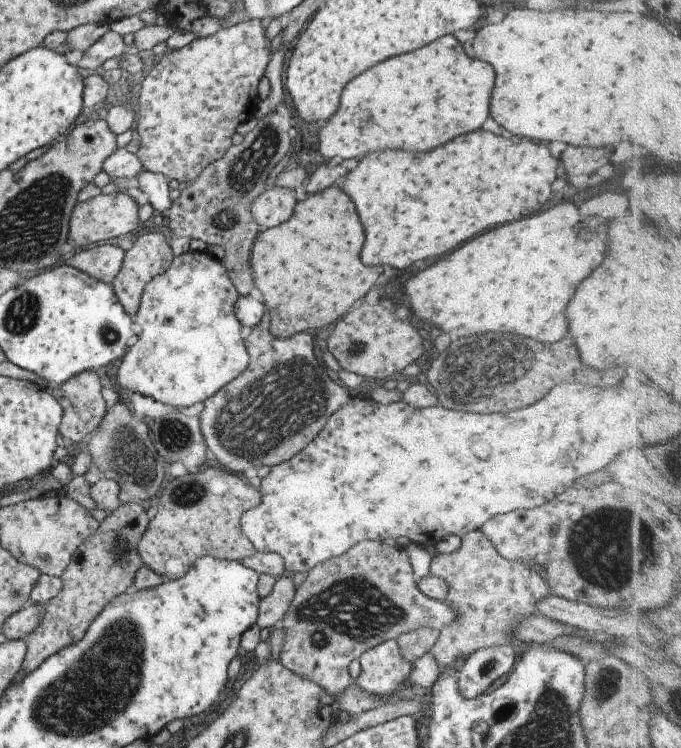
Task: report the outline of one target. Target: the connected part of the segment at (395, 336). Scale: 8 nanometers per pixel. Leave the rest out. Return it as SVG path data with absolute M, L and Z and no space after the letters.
M379 300L377 304L359 304L335 324L335 332L327 336L325 346L341 369L354 372L365 380L396 378L398 373L415 362L423 352L421 334L411 324L393 318L393 304Z

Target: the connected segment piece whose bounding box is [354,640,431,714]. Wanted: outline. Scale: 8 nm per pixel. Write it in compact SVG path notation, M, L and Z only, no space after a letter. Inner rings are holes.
M388 640L367 649L357 661L360 664L360 673L354 680L355 684L372 695L381 695L384 698L381 705L397 703L401 699L411 699L412 701L417 699L420 704L420 711L429 714L431 710L431 690L417 687L405 688L405 690L399 690L399 692L396 690L399 682L407 678L411 665L404 661L402 655L399 654L395 640ZM427 693L430 694L429 699L426 698Z

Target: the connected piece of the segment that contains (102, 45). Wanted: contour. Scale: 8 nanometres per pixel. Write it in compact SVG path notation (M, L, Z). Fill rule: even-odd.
M109 29L93 44L90 44L87 50L82 52L82 56L76 66L79 66L81 70L95 70L105 60L109 60L109 58L121 53L123 45L122 36Z

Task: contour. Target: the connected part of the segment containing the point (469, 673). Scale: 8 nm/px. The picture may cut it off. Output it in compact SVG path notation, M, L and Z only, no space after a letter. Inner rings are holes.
M497 645L488 649L479 649L471 653L456 673L456 687L464 699L482 695L494 680L505 678L513 666L511 645Z

